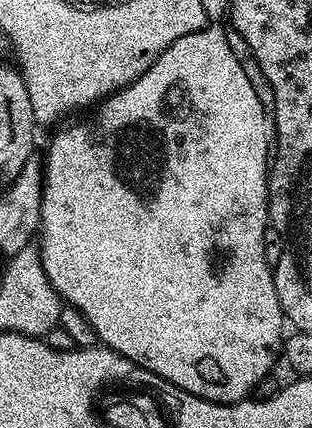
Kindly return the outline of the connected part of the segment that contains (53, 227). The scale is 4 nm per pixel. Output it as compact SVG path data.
M208 25L189 33L185 37L181 37L177 41L173 41L173 45L169 45L169 49L165 49L165 53L161 53L161 57L157 57L157 61L153 61L153 65L149 65L149 69L145 69L145 73L141 73L141 77L137 77L137 81L133 81L129 86L123 87L119 91L114 91L112 95L107 96L94 108L95 116L92 117L91 123L71 123L68 127L63 127L51 139L51 148L45 156L45 166L43 168L43 204L40 211L41 239L43 243L38 244L39 256L43 258L43 268L45 269L45 277L49 277L49 281L53 285L53 289L58 293L59 298L64 304L76 307L81 313L85 313L85 317L93 325L93 329L97 333L99 343L105 347L112 347L118 355L124 355L129 361L136 363L138 367L143 367L146 371L153 372L157 377L161 377L165 381L169 381L173 385L177 385L182 391L187 391L191 395L196 395L202 399L208 399L214 403L240 403L242 399L248 398L252 394L251 391L267 374L271 371L271 366L275 363L275 358L278 360L281 355L281 348L285 342L285 316L283 310L279 308L279 298L275 295L275 277L273 268L266 264L265 261L265 245L262 241L262 235L269 225L269 208L267 206L267 180L269 178L269 111L263 108L263 103L259 100L259 95L255 92L255 87L251 84L251 79L247 76L247 71L243 68L243 63L239 60L237 52L231 48L231 43L223 33L219 33L214 25Z

